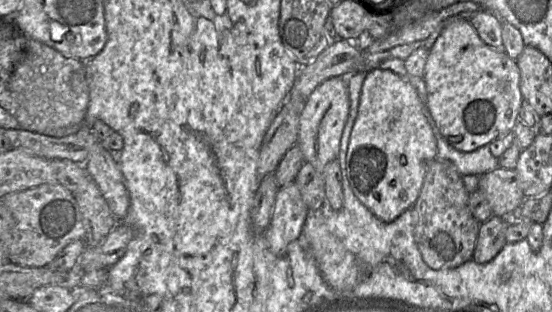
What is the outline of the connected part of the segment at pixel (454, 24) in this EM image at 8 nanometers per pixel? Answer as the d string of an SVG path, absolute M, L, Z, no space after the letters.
M453 16L445 25L429 50L423 79L426 85L426 107L440 133L457 150L469 152L489 144L500 134L513 131L519 120L522 103L520 70L515 60L504 50L495 50L485 44L465 16Z

